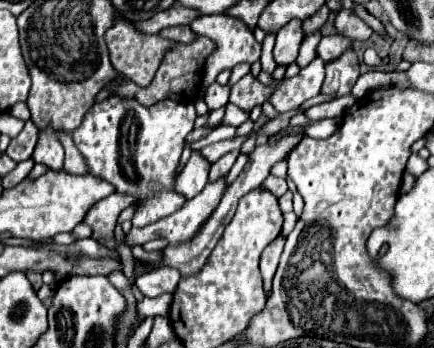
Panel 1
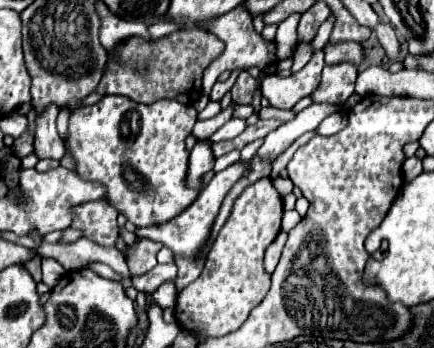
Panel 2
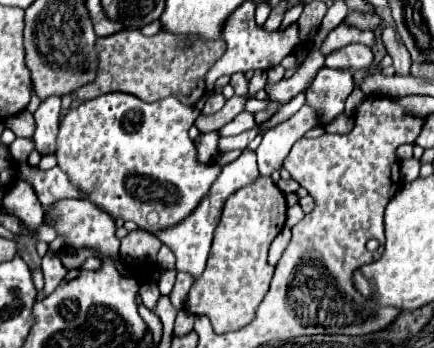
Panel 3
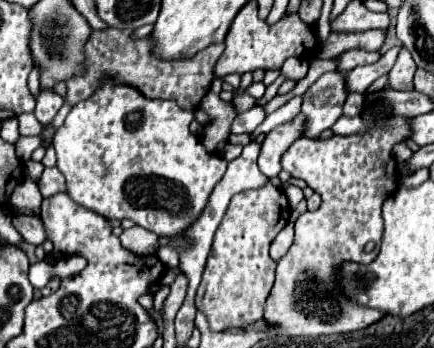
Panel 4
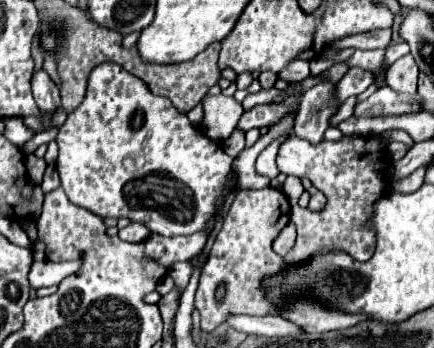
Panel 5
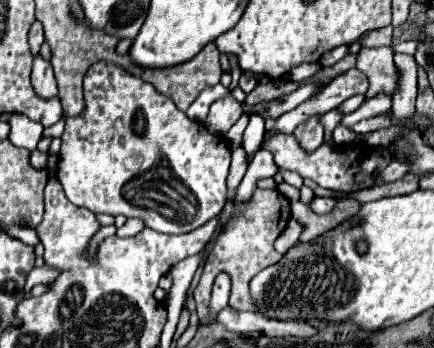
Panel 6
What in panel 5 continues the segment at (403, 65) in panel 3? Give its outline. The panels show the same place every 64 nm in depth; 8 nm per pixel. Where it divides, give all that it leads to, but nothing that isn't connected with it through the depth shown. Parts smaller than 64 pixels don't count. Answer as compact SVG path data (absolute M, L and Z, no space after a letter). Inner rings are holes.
M406 54L400 60L396 60L386 72L386 84L396 92L414 94L416 80L418 80L418 66L416 66L412 54Z

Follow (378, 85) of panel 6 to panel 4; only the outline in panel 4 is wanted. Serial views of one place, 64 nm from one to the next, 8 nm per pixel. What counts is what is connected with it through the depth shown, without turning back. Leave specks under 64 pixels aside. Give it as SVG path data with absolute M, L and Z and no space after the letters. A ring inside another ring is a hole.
M352 48L352 50L342 52L340 56L336 56L338 64L344 64L344 66L338 66L342 72L348 72L348 68L350 68L350 66L374 64L378 58L380 58L380 54L378 54L378 52L368 52L368 50L362 50L362 48Z

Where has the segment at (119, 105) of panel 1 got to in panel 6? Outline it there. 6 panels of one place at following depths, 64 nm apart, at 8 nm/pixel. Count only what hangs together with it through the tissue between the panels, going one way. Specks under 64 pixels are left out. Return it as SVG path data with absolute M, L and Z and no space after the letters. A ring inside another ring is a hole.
M96 62L94 66L90 66L86 78L84 78L84 112L80 116L72 116L66 118L66 126L62 132L62 146L60 146L60 160L58 160L58 180L64 186L66 198L82 208L88 208L94 214L110 214L110 216L118 216L124 214L126 218L140 218L148 228L162 232L162 234L186 234L192 232L200 226L204 226L208 220L212 220L214 216L218 216L226 204L226 176L230 170L230 148L226 146L224 138L212 136L204 124L190 120L184 112L180 112L174 102L162 94L158 94L154 90L152 84L144 82L142 78L132 76L130 72L126 72L124 68L112 64L112 62Z

